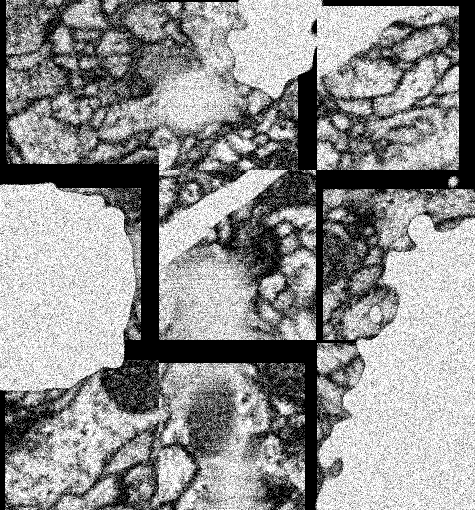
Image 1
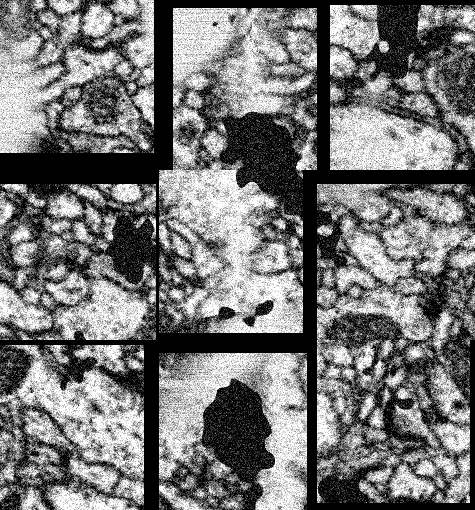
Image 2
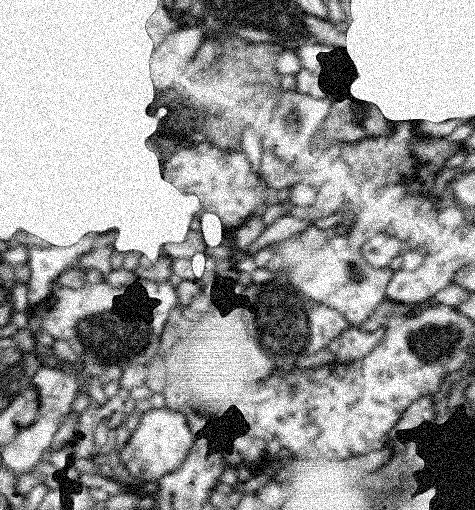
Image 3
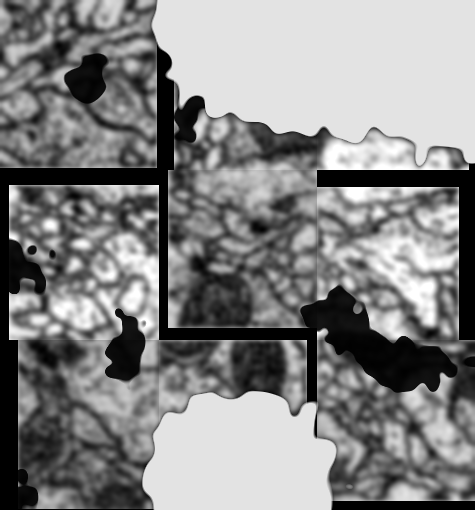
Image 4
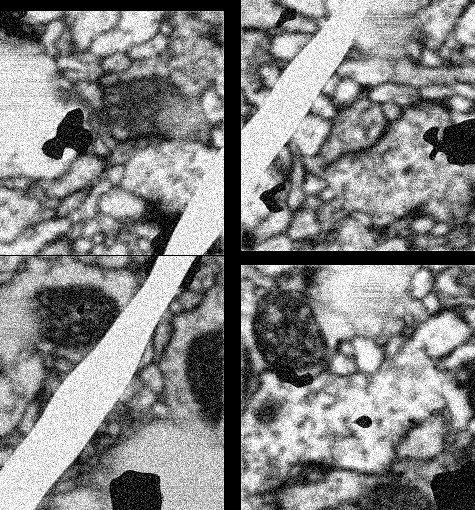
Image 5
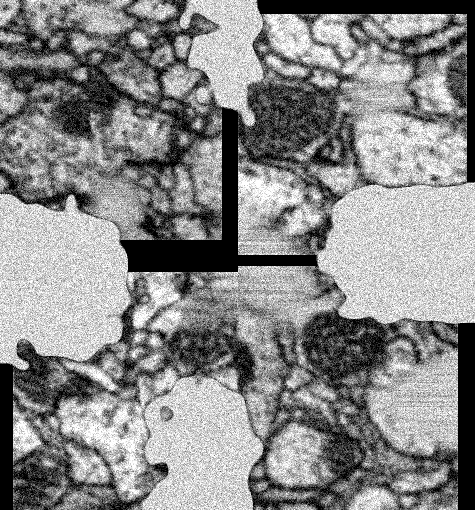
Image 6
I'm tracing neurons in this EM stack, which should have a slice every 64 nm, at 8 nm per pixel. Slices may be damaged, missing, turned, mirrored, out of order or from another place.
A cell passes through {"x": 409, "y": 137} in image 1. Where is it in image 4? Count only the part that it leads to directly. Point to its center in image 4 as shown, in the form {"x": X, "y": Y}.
{"x": 386, "y": 299}

